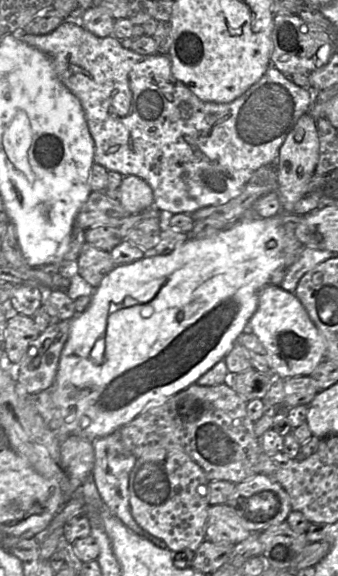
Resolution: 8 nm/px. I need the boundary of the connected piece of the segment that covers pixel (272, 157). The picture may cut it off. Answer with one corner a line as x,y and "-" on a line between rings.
75,17
67,19
48,34
20,33
18,36
20,36
20,39
23,42
39,49
51,59
59,78
80,100
85,113
89,132
94,141
94,163
102,165
108,171
118,172
124,177
135,175
145,180
153,191
153,207
162,213
192,214
204,207
225,204
240,195
246,183
257,169
263,165
276,162
279,156
280,147
284,143
286,136
293,129
299,118
303,114
310,112
312,107
312,94
314,94
314,92
311,89
297,86
272,64
254,85
234,101
226,104
203,102
198,99
196,95
187,88
187,86
173,76
171,71
171,62
167,55
139,55
131,50
124,49
120,45
120,40
116,39
112,35
104,38
97,37
84,28
77,19
78,18

